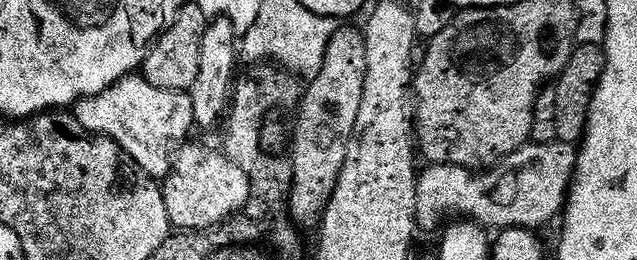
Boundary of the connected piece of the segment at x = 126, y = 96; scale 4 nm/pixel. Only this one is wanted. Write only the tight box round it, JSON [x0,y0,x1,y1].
[74,75,195,178]

